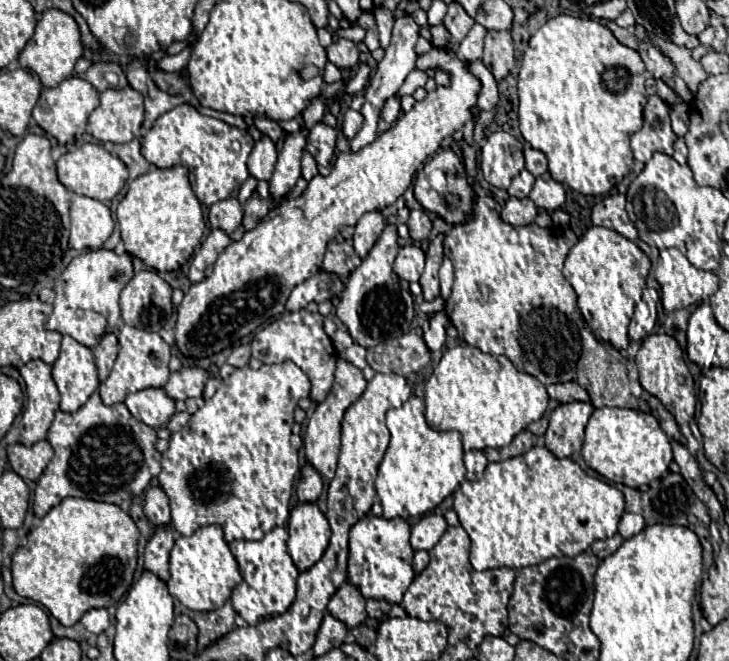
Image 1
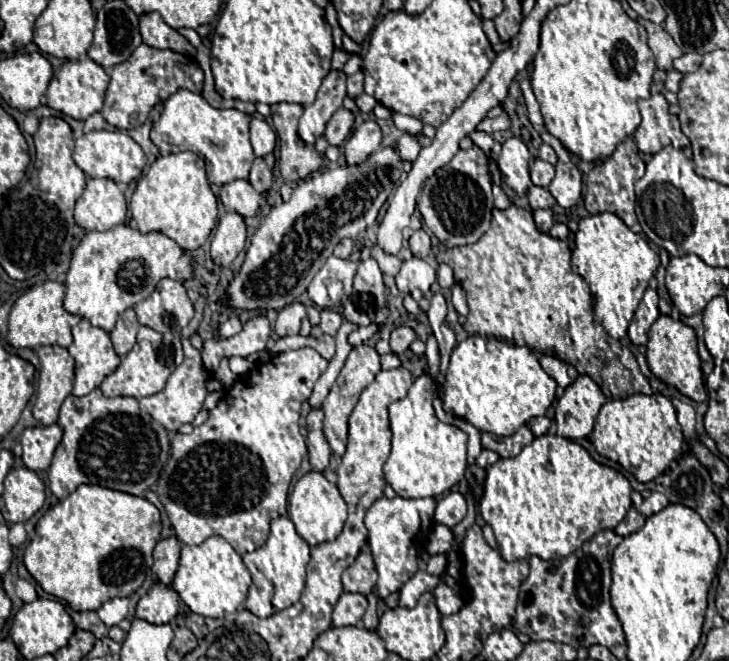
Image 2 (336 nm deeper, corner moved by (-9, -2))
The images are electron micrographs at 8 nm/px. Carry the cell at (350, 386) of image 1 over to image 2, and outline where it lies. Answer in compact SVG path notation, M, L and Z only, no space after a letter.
M362 344L362 346L354 346L346 358L346 364L342 366L334 386L330 388L322 410L324 410L324 436L332 448L332 452L336 456L342 456L346 450L346 438L348 438L348 416L352 412L352 408L358 402L360 392L374 380L374 376L380 372L380 354L376 352L376 348Z

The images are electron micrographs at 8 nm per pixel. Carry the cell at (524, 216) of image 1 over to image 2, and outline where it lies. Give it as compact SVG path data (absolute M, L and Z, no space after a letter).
M530 186L530 190L528 190L528 202L530 202L532 210L552 208L556 204L556 200L548 192L548 188L542 188L542 186Z

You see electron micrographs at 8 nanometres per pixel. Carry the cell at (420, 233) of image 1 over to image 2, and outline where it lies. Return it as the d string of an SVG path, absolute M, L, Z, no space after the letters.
M416 230L408 242L410 242L410 250L416 258L426 258L430 254L430 236L424 230Z

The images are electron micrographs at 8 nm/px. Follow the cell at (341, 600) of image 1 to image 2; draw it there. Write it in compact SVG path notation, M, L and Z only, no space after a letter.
M362 550L358 554L358 558L354 560L352 566L348 566L342 574L342 584L346 592L360 592L364 596L368 596L372 592L372 588L376 586L376 568L374 568L374 560L372 554L368 550Z

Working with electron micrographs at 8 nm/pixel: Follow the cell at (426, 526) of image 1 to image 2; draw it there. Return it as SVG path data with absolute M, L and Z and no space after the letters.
M452 490L450 494L446 494L438 500L438 504L436 504L436 522L446 524L448 528L452 528L464 516L466 516L466 498L458 490Z

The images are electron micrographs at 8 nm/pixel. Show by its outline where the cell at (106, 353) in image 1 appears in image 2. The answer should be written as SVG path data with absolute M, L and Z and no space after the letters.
M128 308L116 322L114 330L110 332L110 338L112 338L112 344L114 344L114 350L118 356L124 356L126 352L132 350L132 346L136 344L136 332L138 332L140 324L136 320L136 314L132 308Z

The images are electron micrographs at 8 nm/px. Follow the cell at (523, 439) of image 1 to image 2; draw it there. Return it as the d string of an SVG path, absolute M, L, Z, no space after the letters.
M520 426L520 430L516 430L512 436L498 438L497 448L495 451L500 458L514 457L520 454L520 450L530 444L534 440L534 434L528 426Z

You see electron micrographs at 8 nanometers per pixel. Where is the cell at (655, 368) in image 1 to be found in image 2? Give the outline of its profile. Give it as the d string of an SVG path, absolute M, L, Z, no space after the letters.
M660 316L650 332L648 332L648 344L646 344L646 360L650 370L664 382L676 386L684 396L692 398L694 402L706 402L706 386L700 370L700 356L698 356L698 344L696 344L696 332L694 328L686 326L680 320L672 320L670 316Z

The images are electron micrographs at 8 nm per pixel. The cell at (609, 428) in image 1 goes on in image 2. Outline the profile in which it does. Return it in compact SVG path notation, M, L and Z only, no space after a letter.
M632 394L628 398L606 402L600 408L590 440L600 456L618 462L624 470L634 474L638 482L658 478L670 466L670 462L682 454L684 446L676 410L664 394Z

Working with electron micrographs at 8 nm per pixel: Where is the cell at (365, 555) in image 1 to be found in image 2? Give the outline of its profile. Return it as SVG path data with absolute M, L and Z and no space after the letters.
M382 496L368 508L366 528L370 532L368 536L370 552L374 556L376 570L378 570L376 588L378 588L380 598L386 598L388 594L400 590L416 574L418 570L416 560L422 550L422 542L428 540L428 534L434 524L434 518L432 518L434 508L436 508L434 498L412 500L412 498L402 498L402 496L394 496L394 498Z

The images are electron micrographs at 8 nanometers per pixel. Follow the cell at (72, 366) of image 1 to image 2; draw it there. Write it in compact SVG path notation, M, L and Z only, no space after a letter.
M86 318L72 328L72 334L74 342L68 346L68 352L76 360L76 380L72 394L86 396L118 368L120 356L114 352L110 334L92 326Z

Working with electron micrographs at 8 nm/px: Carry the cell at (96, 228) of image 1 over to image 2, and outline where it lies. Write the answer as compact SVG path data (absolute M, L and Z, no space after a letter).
M88 178L86 190L76 200L74 220L84 230L110 230L126 220L126 200L110 178Z

